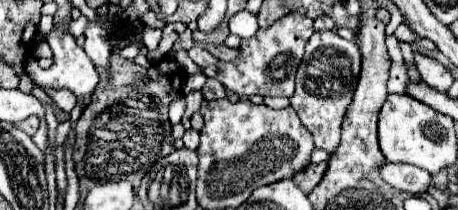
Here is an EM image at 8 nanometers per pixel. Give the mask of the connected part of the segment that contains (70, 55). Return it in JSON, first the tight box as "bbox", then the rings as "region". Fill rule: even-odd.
{"bbox":[27,28,99,108],"region":[[[53,28],[51,34],[47,36],[47,42],[53,50],[53,66],[49,70],[43,70],[39,68],[39,64],[33,60],[29,62],[29,68],[27,68],[27,74],[31,78],[35,78],[35,82],[39,86],[53,86],[53,88],[69,88],[75,96],[77,96],[77,102],[81,108],[87,108],[87,104],[91,102],[91,96],[99,84],[99,74],[93,66],[93,62],[89,62],[85,50],[81,46],[77,46],[75,38],[71,36],[69,30],[63,30],[63,28]]]}

